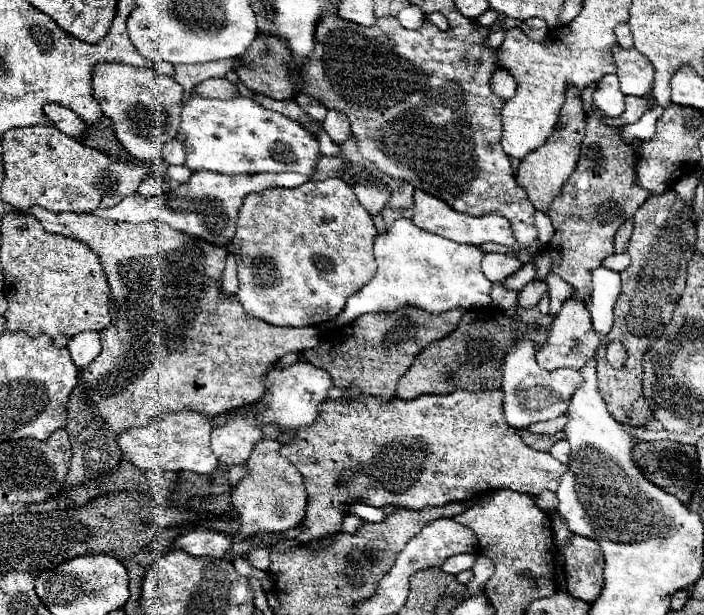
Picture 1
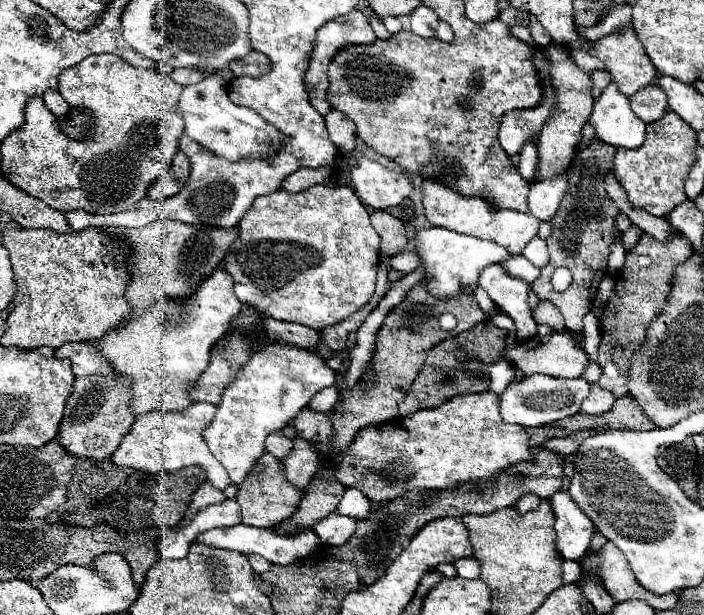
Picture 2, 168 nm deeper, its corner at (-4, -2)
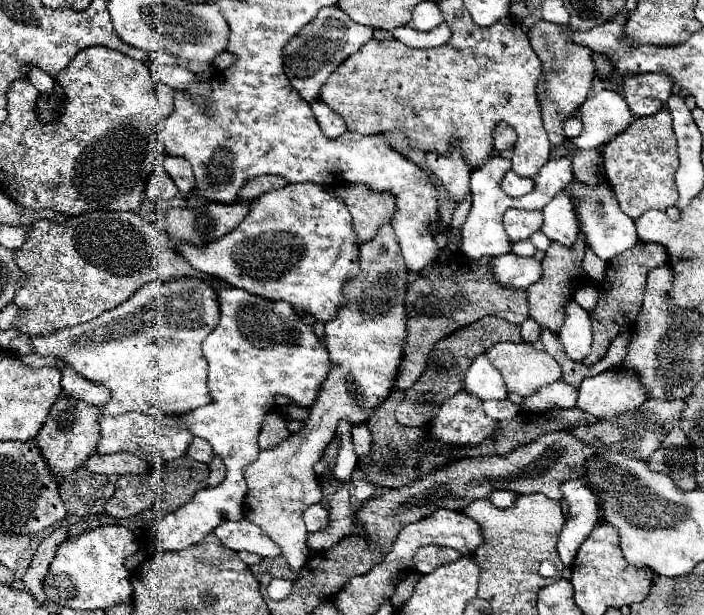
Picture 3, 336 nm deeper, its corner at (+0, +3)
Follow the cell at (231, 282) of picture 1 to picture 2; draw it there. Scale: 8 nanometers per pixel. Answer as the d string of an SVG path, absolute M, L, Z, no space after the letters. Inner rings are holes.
M214 270L192 296L188 298L160 298L148 306L144 314L138 318L126 320L116 328L110 328L102 338L92 340L90 344L110 362L116 374L128 378L132 382L132 402L130 408L136 416L146 412L178 412L194 404L190 400L190 390L206 370L210 362L212 346L226 334L232 318L242 310L242 302L236 298L232 290L232 278L226 270Z

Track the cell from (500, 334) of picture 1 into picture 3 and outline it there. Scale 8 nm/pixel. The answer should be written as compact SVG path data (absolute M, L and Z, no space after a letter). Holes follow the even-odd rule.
M488 315L482 317L480 321L476 321L474 325L466 325L462 329L458 329L456 333L452 333L452 335L444 337L442 341L438 341L432 349L432 355L428 359L428 365L426 365L424 373L420 375L420 379L410 389L406 389L404 399L396 407L398 423L406 425L406 427L426 425L438 413L442 401L446 401L448 397L452 397L452 395L456 395L458 391L464 389L464 373L466 373L468 365L478 355L482 355L492 345L496 345L498 341L522 342L520 326L508 323L506 319Z

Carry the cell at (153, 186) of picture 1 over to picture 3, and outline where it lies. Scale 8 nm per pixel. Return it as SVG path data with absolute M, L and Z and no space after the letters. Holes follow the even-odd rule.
M156 167L156 171L150 175L146 183L146 197L148 199L172 199L178 193L178 187L170 179L170 175L164 171L164 167Z

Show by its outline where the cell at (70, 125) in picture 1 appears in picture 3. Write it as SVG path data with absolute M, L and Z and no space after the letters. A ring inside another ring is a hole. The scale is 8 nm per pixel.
M32 69L28 79L42 95L50 95L54 91L54 79L48 73L44 73L42 69Z

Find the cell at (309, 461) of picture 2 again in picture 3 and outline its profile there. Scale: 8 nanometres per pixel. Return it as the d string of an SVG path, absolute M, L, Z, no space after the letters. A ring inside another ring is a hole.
M390 223L382 225L374 239L360 245L360 269L358 277L346 287L346 305L338 311L334 321L324 325L332 371L322 383L322 393L312 405L306 425L274 449L260 451L258 459L244 471L248 485L244 517L262 527L262 531L278 543L294 571L306 563L310 553L302 515L310 505L320 503L324 497L314 465L334 437L340 419L348 419L352 425L364 423L364 417L368 419L370 411L390 395L406 339L404 293L408 271Z

